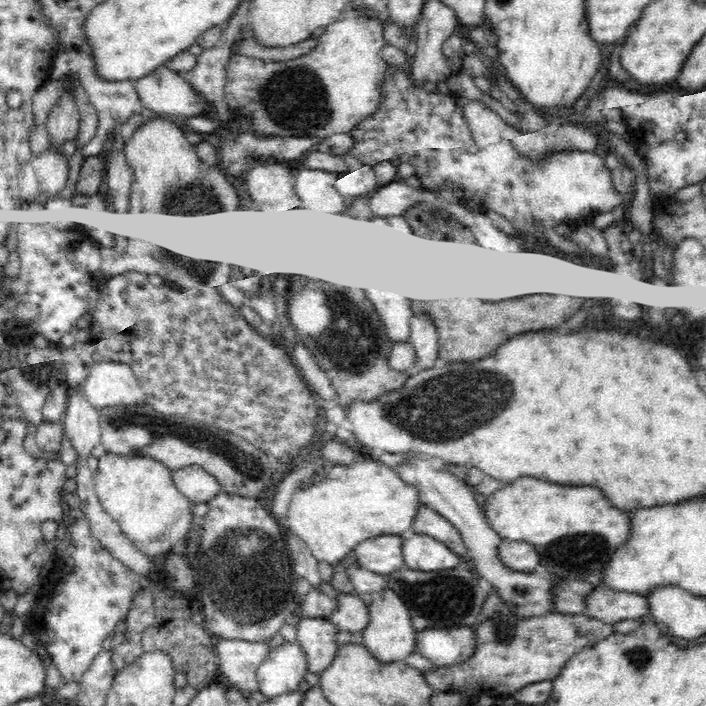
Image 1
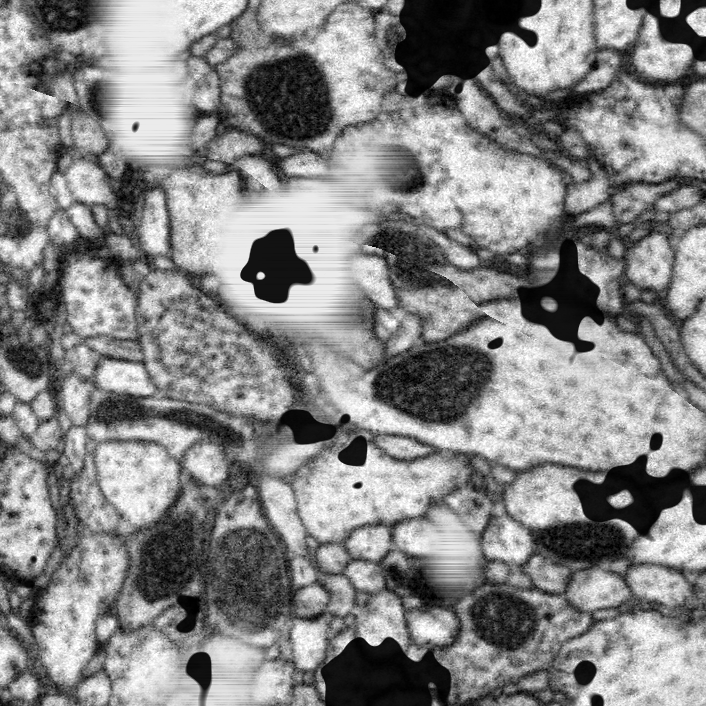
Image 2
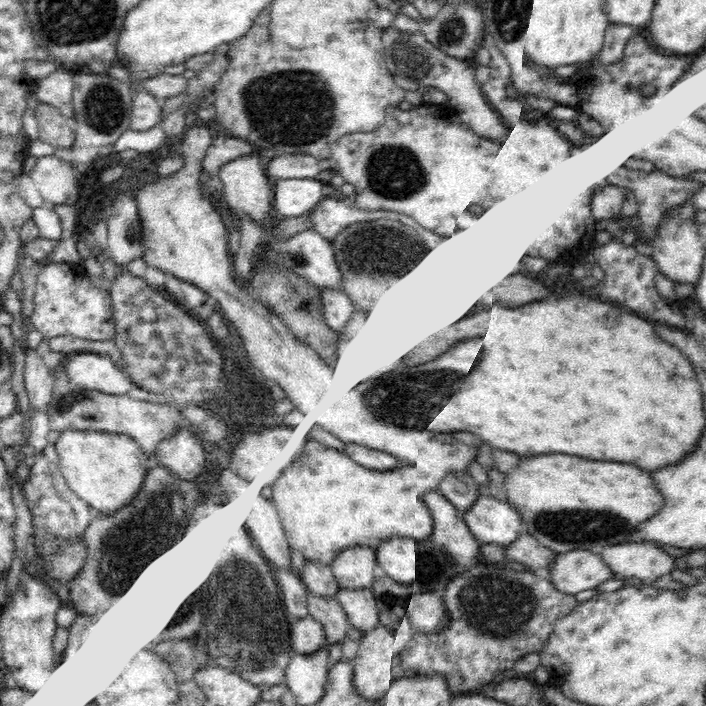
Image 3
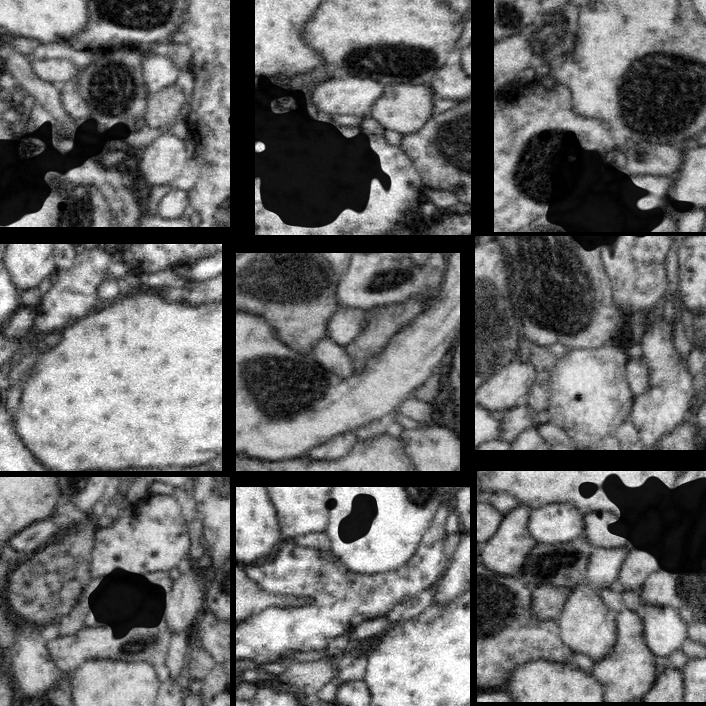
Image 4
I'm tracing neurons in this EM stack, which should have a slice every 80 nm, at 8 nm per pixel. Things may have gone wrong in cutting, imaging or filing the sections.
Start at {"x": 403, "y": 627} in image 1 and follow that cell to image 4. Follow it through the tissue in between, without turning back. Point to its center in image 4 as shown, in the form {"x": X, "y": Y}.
{"x": 586, "y": 626}

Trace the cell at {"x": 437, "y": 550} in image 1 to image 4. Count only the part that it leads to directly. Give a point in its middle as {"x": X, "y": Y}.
{"x": 554, "y": 523}

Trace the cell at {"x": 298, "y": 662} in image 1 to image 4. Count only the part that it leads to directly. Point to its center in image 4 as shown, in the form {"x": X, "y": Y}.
{"x": 705, "y": 679}

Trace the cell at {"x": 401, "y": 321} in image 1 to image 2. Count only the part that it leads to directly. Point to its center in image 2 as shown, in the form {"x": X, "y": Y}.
{"x": 367, "y": 272}

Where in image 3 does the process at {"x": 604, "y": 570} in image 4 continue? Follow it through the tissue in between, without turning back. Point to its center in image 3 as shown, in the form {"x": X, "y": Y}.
{"x": 360, "y": 608}

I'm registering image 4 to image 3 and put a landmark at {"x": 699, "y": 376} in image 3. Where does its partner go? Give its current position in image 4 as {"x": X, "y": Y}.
{"x": 13, "y": 384}

